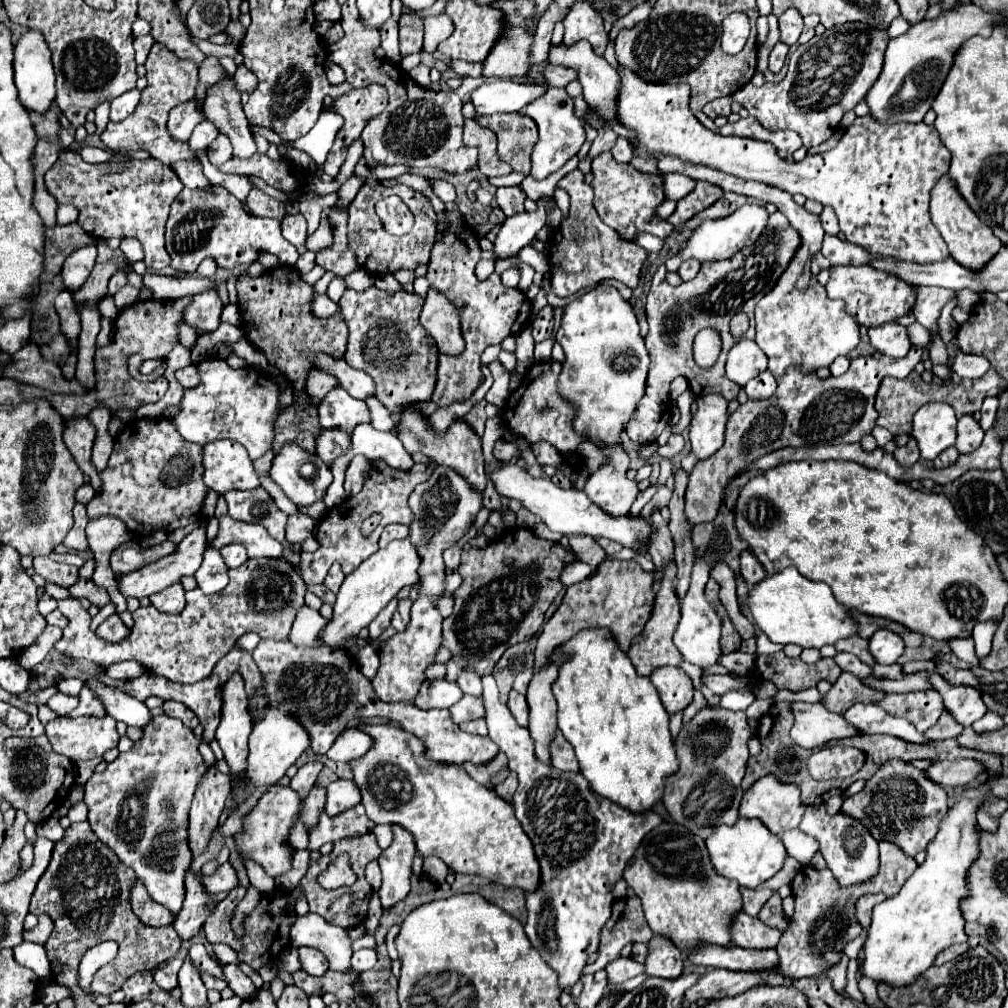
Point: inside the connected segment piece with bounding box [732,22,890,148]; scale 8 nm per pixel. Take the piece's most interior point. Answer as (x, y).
(812, 105)

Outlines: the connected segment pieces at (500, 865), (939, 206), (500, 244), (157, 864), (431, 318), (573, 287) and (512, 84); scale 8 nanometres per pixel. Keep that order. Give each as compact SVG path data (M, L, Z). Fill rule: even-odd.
M360 724L360 728L374 738L374 746L362 758L352 760L350 768L354 770L354 782L358 782L358 788L362 790L362 804L366 814L374 824L404 826L414 836L416 848L424 858L438 856L454 872L484 876L490 882L502 884L506 888L520 888L526 892L538 890L542 876L540 864L530 838L524 834L520 822L514 816L512 804L502 800L492 788L482 786L470 778L462 766L442 766L444 762L426 760L422 756L422 742L418 742L418 738L412 734L386 724Z
M950 174L940 176L940 180L936 182L934 190L932 190L932 198L930 198L930 216L934 226L938 228L938 232L942 234L942 238L946 240L948 248L950 248L950 256L970 268L970 270L978 270L982 268L1004 244L998 242L998 238L994 238L994 232L990 230L990 226L986 226L976 214L974 210L970 210L968 202L962 200L962 194L958 192L956 184L950 180Z
M542 196L536 200L534 212L522 212L506 218L504 224L500 226L498 238L494 240L496 256L498 258L514 256L522 246L530 244L536 232L546 226L546 218L556 206L558 204L554 196Z
M156 716L152 718L142 732L142 738L134 742L134 746L120 754L114 762L108 764L108 768L100 774L94 774L86 782L86 796L84 804L88 806L88 822L96 836L106 842L118 858L126 866L130 866L138 878L142 878L148 894L168 908L174 916L178 916L184 900L184 872L190 862L190 848L188 848L188 810L190 810L190 798L194 794L194 786L198 784L198 778L206 772L204 758L198 752L198 740L192 730L184 728L182 722L170 716ZM146 784L146 792L138 792L138 786ZM132 802L140 802L142 810L138 816L132 812Z
M436 290L428 292L424 308L420 312L420 324L436 340L438 350L444 354L462 352L462 334L458 326L458 310L442 298Z
M576 168L568 172L560 182L570 194L570 216L562 220L560 228L554 232L550 240L550 288L558 298L572 296L580 290L588 290L598 284L602 278L614 278L624 282L628 288L638 284L640 268L646 260L646 250L636 246L630 240L624 240L616 230L606 226L594 206L592 206L592 186L584 180L584 174Z
M492 80L476 88L470 96L480 116L496 112L518 112L548 90L546 84L518 82L518 80Z

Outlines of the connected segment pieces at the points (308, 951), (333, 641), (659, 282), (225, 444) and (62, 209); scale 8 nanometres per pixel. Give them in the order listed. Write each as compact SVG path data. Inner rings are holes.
M300 946L298 956L300 956L302 970L306 970L308 974L312 974L312 976L324 976L326 974L328 962L326 962L326 958L324 958L324 954L320 950Z
M410 536L402 540L392 540L386 548L374 552L342 582L340 592L336 594L334 616L322 632L322 640L328 646L342 648L342 642L350 636L356 636L364 626L368 626L378 616L378 612L398 594L398 590L420 582L420 574L418 574L420 564L422 558L418 554L418 548L412 544Z
M774 212L768 220L768 228L762 236L748 248L736 252L734 256L720 260L720 262L702 262L702 268L696 278L680 284L670 286L664 280L666 268L660 266L652 276L652 286L648 292L646 302L646 318L650 332L646 336L646 348L650 354L650 372L646 380L646 394L638 404L630 426L626 426L626 434L638 446L652 444L660 436L660 432L670 424L670 382L684 374L690 382L690 390L694 396L706 394L722 394L726 400L736 400L740 386L730 382L724 374L724 362L728 350L736 344L736 338L728 330L728 322L734 314L744 312L748 318L754 316L756 302L772 290L774 282L786 270L790 258L794 256L798 246L798 232L790 226L784 214ZM702 328L716 328L722 334L722 352L714 368L704 370L692 358L692 340Z
M216 440L202 448L202 482L206 488L224 494L228 490L252 490L260 480L246 450L234 440Z
M70 204L58 206L58 224L70 224L76 220L78 220L78 208L74 208Z

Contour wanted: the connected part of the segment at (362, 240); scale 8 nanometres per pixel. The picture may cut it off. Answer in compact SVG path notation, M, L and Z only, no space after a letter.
M368 180L364 182L364 186L360 188L358 196L350 202L350 220L348 220L348 248L356 254L356 260L358 260L358 268L364 270L364 272L398 272L398 270L416 270L422 262L428 260L430 256L430 246L434 244L434 238L436 238L436 212L430 204L430 200L422 194L422 192L416 192L412 188L408 188L406 184L396 184L392 188L388 188L388 194L398 194L406 206L410 208L410 212L414 214L416 218L416 224L414 224L414 230L410 234L404 234L404 236L390 236L390 232L384 228L384 224L380 222L378 214L374 214L374 208L372 212L368 212L368 198L374 196L374 200L378 200L380 196L384 194L384 188L378 184L378 180Z

